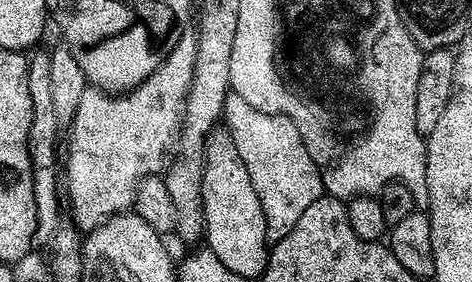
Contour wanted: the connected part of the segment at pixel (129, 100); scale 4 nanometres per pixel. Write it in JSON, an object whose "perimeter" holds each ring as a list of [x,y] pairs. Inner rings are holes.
{"perimeter":[[[193,31],[183,32],[180,42],[176,42],[174,49],[166,55],[166,61],[130,92],[111,94],[87,90],[82,95],[76,114],[68,122],[70,133],[66,138],[64,136],[64,196],[70,199],[73,227],[89,230],[115,214],[133,209],[138,181],[157,176],[167,167],[172,149],[178,142],[178,133],[182,130],[182,116],[186,113],[186,99],[192,86],[192,70],[196,70],[197,41]]]}

